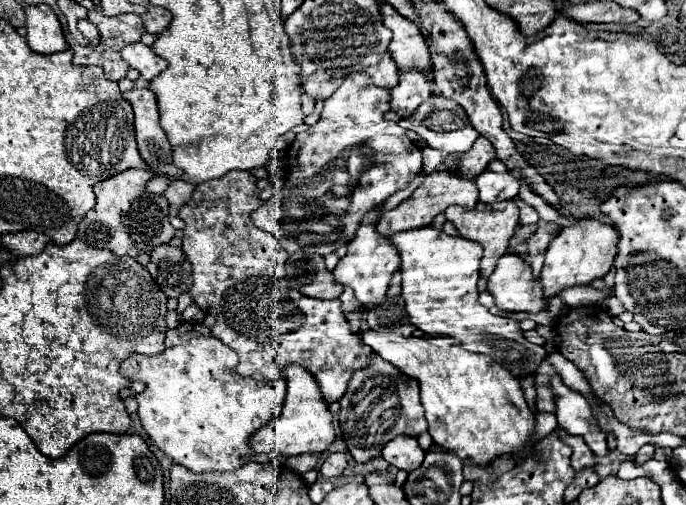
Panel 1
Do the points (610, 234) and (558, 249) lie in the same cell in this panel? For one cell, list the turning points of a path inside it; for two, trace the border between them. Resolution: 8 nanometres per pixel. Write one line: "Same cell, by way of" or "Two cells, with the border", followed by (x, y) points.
Same cell, by way of (584, 244)

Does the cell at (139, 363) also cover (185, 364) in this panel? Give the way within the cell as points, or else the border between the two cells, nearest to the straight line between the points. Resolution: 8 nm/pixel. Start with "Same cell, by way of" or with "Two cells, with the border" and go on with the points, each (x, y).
Same cell, by way of (161, 370)

